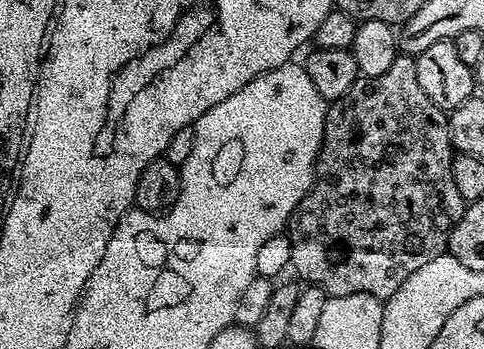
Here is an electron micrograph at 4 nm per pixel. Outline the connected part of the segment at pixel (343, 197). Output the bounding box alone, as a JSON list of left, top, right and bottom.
[288,53,467,301]

